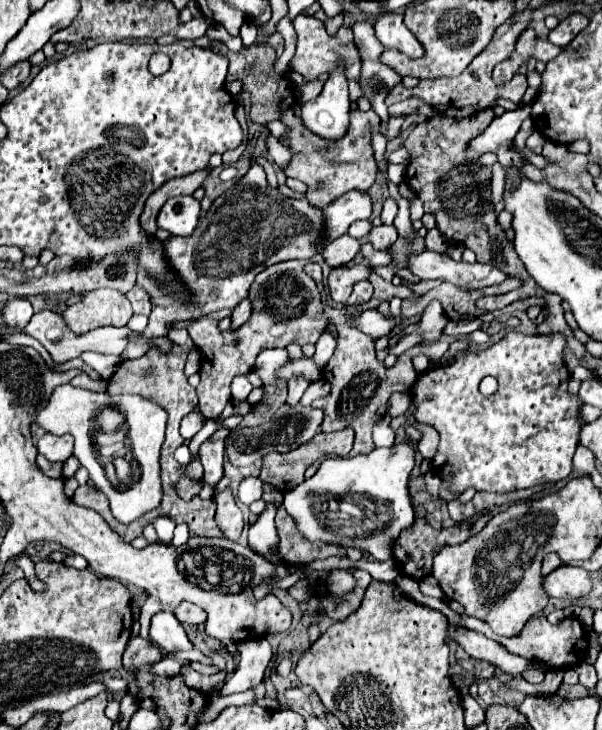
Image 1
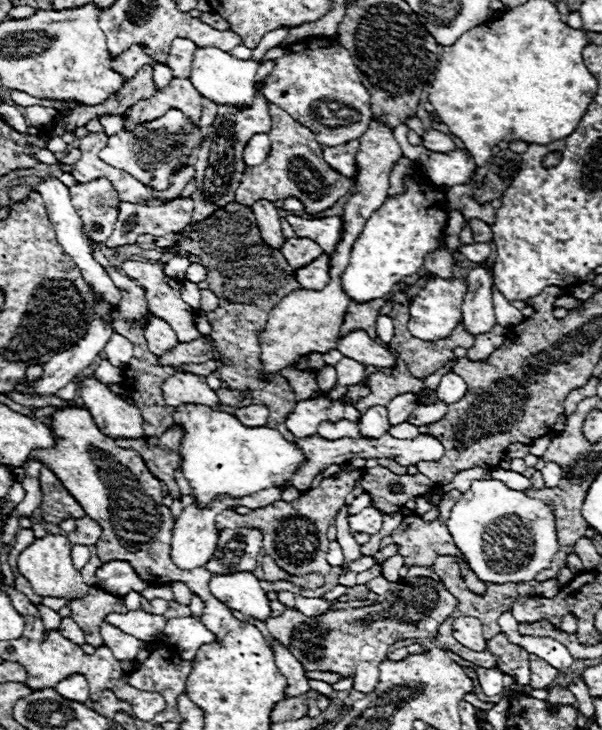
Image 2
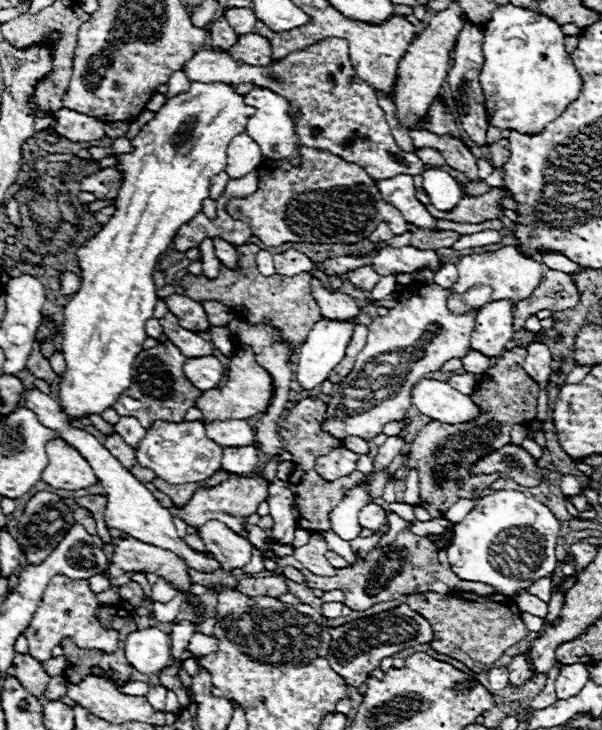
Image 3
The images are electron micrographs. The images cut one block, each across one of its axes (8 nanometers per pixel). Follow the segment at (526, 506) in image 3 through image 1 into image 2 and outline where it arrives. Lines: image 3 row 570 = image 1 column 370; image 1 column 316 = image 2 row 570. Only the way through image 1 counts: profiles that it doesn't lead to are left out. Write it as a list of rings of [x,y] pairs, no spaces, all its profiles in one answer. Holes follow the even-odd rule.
[[[494,478],[472,482],[470,490],[462,494],[450,514],[448,532],[478,580],[492,584],[530,582],[550,564],[552,556],[558,552],[556,524],[550,506],[528,498],[524,492],[512,490]],[[494,528],[500,530],[496,532]],[[516,530],[518,534],[514,536]],[[492,540],[496,540],[494,546]]]

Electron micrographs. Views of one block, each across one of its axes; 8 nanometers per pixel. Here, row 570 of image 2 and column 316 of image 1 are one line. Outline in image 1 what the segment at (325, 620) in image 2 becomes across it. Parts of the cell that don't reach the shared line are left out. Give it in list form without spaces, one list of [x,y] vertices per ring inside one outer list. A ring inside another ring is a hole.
[[[280,406],[278,408],[278,418],[270,418],[268,424],[262,426],[254,426],[254,428],[246,428],[244,432],[234,432],[230,436],[230,444],[226,448],[228,458],[234,466],[250,466],[256,460],[262,460],[268,452],[288,452],[298,448],[300,444],[312,440],[318,432],[320,432],[320,424],[322,424],[322,412],[314,406]]]

